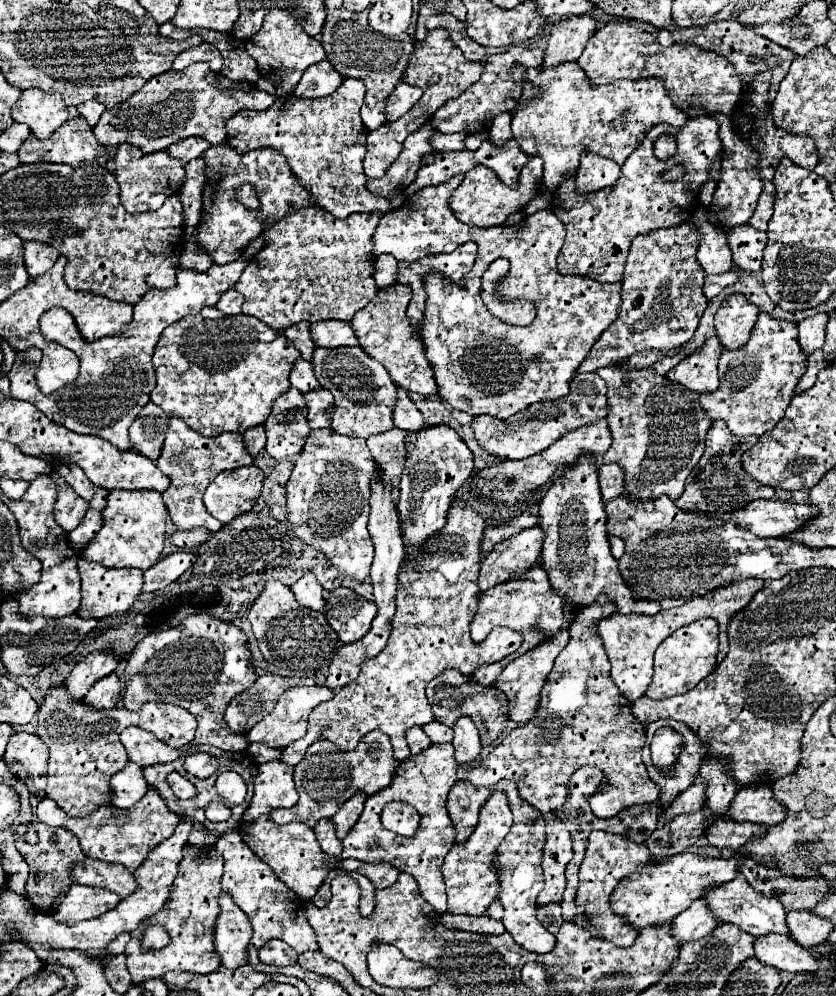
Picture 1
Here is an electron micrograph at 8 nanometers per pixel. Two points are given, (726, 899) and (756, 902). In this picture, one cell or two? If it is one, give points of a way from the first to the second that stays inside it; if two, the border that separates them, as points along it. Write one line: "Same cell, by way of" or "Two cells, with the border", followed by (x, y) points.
Same cell, by way of (739, 899)

